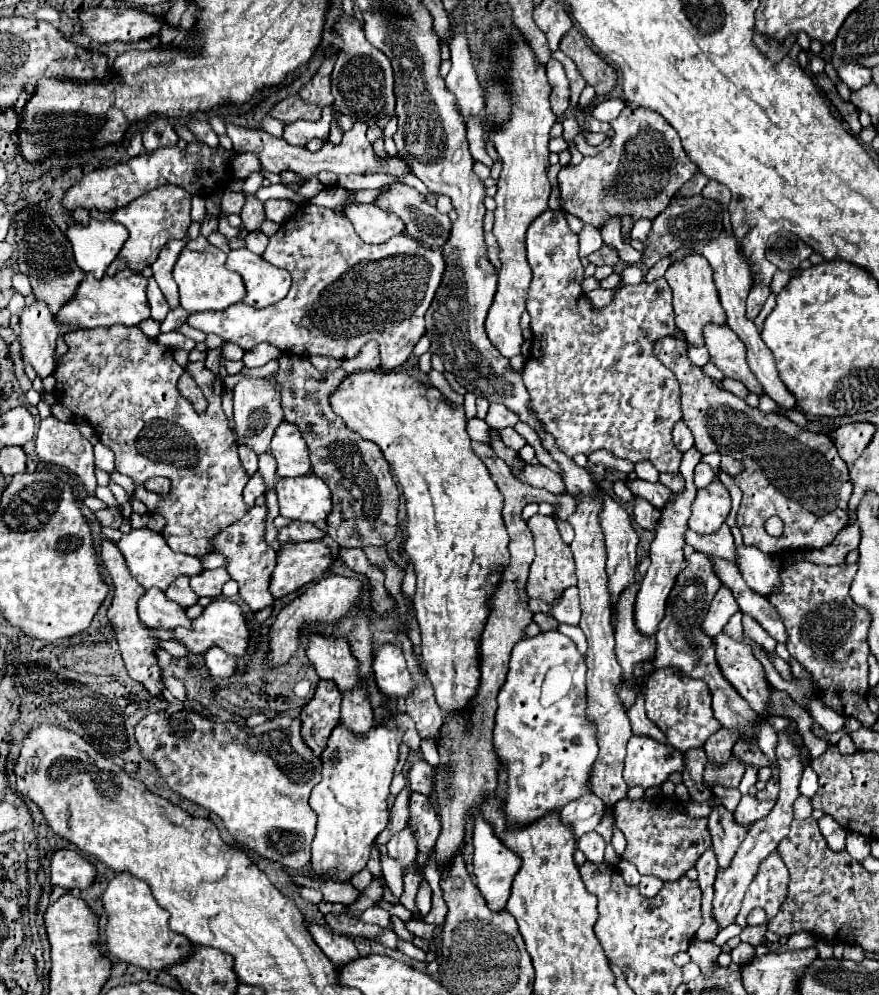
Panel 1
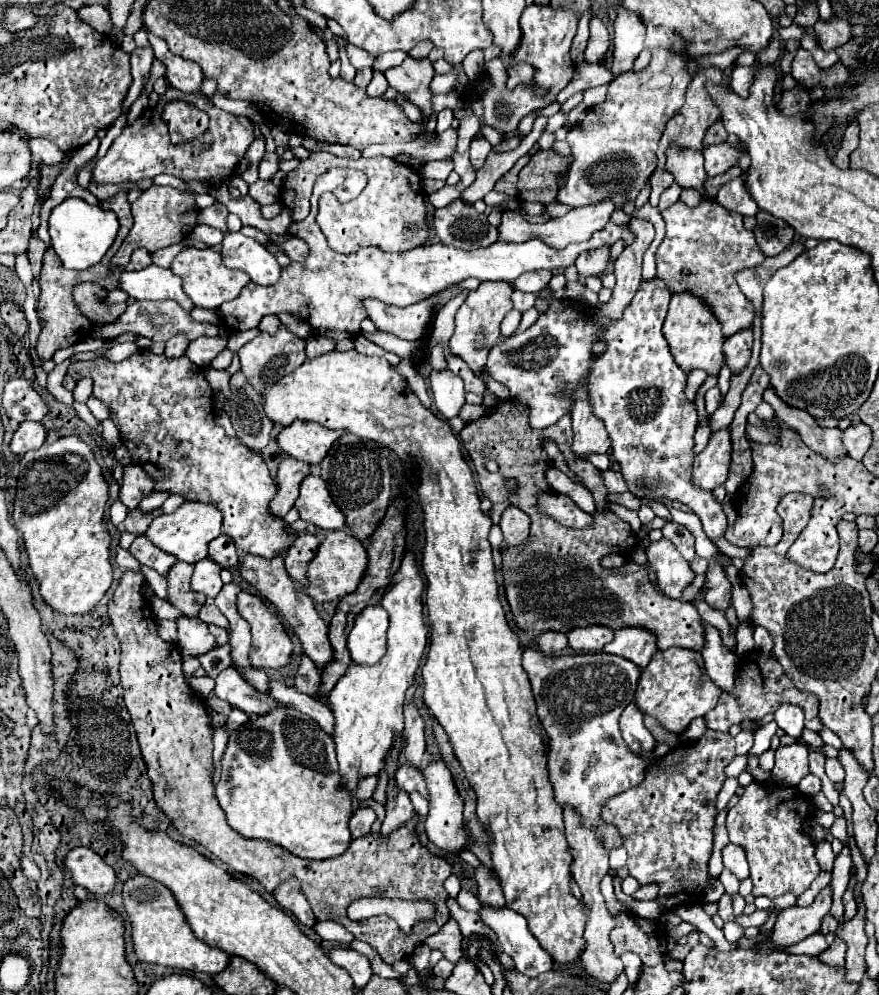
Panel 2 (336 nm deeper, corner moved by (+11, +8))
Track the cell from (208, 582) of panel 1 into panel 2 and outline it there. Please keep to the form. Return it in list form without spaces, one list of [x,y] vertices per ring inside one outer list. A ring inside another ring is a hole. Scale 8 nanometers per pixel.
[[[210,557],[198,561],[194,565],[194,575],[192,575],[192,589],[204,593],[206,597],[216,597],[222,589],[222,579],[220,579],[222,567],[214,563]]]

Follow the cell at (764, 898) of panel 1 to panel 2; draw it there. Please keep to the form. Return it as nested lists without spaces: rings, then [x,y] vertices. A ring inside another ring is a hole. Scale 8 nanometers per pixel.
[[[752,781],[740,801],[728,809],[726,827],[730,833],[730,841],[740,845],[746,851],[746,859],[750,863],[750,879],[754,883],[752,895],[766,895],[776,899],[784,893],[800,895],[820,873],[818,861],[814,857],[816,843],[810,835],[804,833],[804,821],[812,817],[808,807],[808,797],[800,793],[798,787],[770,785]]]

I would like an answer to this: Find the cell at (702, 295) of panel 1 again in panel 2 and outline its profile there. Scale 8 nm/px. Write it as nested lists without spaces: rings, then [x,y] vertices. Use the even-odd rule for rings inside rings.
[[[678,293],[672,295],[670,309],[664,321],[664,337],[670,345],[670,353],[674,357],[674,363],[684,371],[690,373],[694,369],[704,369],[708,375],[718,375],[722,365],[724,365],[724,355],[722,355],[722,327],[716,321],[716,317],[710,313],[710,309],[694,295],[690,293]]]

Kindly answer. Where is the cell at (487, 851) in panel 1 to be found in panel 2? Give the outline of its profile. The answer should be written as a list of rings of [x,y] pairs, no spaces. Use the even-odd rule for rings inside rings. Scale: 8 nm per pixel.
[[[480,909],[482,921],[496,931],[502,949],[514,959],[516,969],[526,977],[538,977],[552,969],[554,959],[540,947],[538,939],[528,931],[526,919],[510,909]]]

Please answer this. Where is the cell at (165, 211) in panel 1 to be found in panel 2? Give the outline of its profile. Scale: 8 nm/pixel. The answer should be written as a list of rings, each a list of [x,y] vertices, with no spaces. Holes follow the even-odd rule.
[[[152,185],[148,191],[144,191],[138,197],[138,201],[132,203],[134,225],[132,225],[128,237],[124,239],[120,251],[112,257],[110,271],[114,271],[116,267],[128,265],[132,251],[138,249],[138,247],[146,247],[150,253],[154,253],[162,247],[180,243],[196,227],[196,215],[198,215],[198,207],[196,207],[196,201],[194,201],[192,193],[186,193],[186,191],[180,191],[180,189],[174,189],[174,187],[156,187],[156,185]]]

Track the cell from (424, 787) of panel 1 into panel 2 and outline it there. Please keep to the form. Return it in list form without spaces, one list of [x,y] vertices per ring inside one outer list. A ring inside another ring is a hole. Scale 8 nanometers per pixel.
[[[432,761],[428,767],[422,769],[422,773],[426,777],[428,793],[430,793],[430,813],[426,817],[426,835],[436,847],[440,847],[448,853],[460,853],[468,845],[468,833],[460,831],[460,829],[464,829],[464,817],[462,817],[464,801],[456,789],[454,777],[444,761]]]

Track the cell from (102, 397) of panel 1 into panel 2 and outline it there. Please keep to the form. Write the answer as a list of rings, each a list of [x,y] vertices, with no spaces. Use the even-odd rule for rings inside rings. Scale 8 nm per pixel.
[[[144,349],[144,353],[138,351],[130,355],[128,361],[120,363],[112,363],[102,356],[92,361],[78,361],[70,365],[68,375],[76,381],[82,377],[94,379],[94,395],[112,407],[112,421],[120,429],[122,441],[126,443],[134,461],[150,477],[154,477],[156,491],[184,493],[188,499],[216,503],[224,515],[222,531],[234,539],[238,551],[264,559],[272,559],[288,551],[290,543],[296,539],[296,533],[290,533],[288,525],[270,513],[270,499],[274,499],[278,485],[274,479],[270,479],[262,455],[250,453],[248,447],[244,447],[238,439],[228,437],[224,429],[214,423],[214,395],[204,379],[204,369],[194,365],[188,357],[168,359],[166,355],[154,355],[152,351]]]

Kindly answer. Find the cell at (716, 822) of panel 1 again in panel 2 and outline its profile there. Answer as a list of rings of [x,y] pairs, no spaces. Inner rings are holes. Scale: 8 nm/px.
[[[722,895],[722,899],[718,901],[718,915],[722,917],[722,921],[734,921],[734,913],[732,913],[732,897],[730,895]]]

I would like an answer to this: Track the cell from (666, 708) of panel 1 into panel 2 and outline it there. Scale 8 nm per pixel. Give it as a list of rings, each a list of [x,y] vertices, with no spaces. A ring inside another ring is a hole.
[[[670,647],[666,651],[656,651],[654,659],[642,669],[636,705],[642,713],[652,715],[672,733],[682,733],[692,719],[704,717],[710,709],[716,707],[722,689],[710,683],[706,669],[702,667],[702,655],[698,651],[686,651],[684,647]]]

